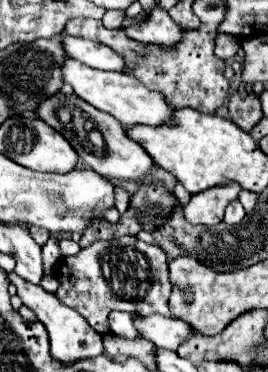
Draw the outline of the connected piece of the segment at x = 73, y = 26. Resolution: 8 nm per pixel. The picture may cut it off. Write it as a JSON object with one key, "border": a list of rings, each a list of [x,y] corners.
{"border":[[[72,18],[66,22],[64,34],[76,36],[76,38],[86,38],[86,40],[96,40],[100,44],[110,46],[116,50],[120,56],[124,56],[128,68],[126,74],[136,76],[142,80],[150,90],[158,90],[166,94],[168,102],[174,108],[194,108],[198,112],[214,114],[226,100],[230,82],[224,78],[224,60],[214,56],[214,38],[218,32],[208,34],[198,30],[184,30],[182,32],[182,42],[172,48],[172,50],[162,50],[158,46],[148,46],[140,44],[136,40],[130,40],[122,30],[108,30],[102,26],[102,20],[92,20],[92,18]]]}

